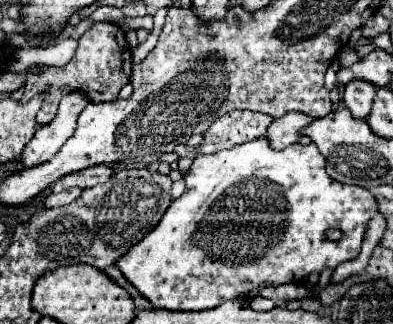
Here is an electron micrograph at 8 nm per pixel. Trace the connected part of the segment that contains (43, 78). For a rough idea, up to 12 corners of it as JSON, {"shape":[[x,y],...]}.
{"shape":[[96,22],[64,68],[28,76],[28,102],[44,94],[38,126],[82,92],[112,102],[130,82],[132,48],[112,22]]}

